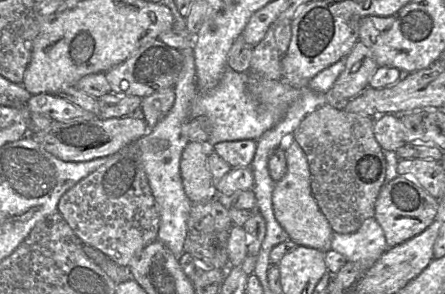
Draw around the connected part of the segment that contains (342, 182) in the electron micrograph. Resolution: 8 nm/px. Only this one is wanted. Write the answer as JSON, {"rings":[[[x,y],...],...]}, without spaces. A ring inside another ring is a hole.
{"rings":[[[324,104],[307,115],[293,133],[294,140],[301,146],[308,160],[312,194],[336,233],[354,233],[366,219],[374,217],[377,197],[386,182],[386,159],[374,136],[373,126],[373,117]]]}

